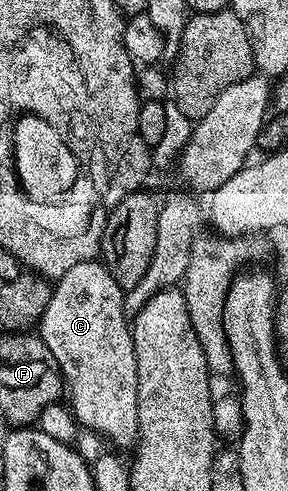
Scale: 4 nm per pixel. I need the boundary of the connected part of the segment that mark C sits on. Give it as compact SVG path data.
M97 259L79 263L75 270L76 277L77 285L70 287L69 297L54 295L47 303L39 322L39 336L51 355L55 355L55 363L59 363L67 404L78 426L106 437L111 444L118 445L113 446L118 450L132 450L139 435L139 375L131 317L125 312L126 290L115 283L108 265Z

